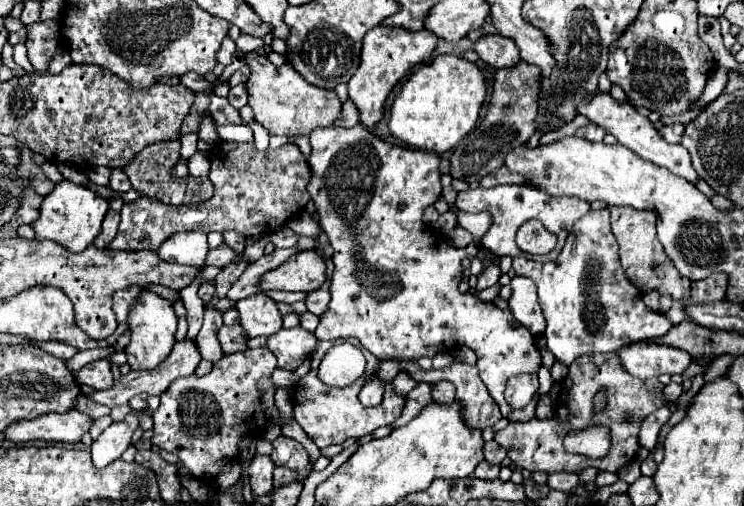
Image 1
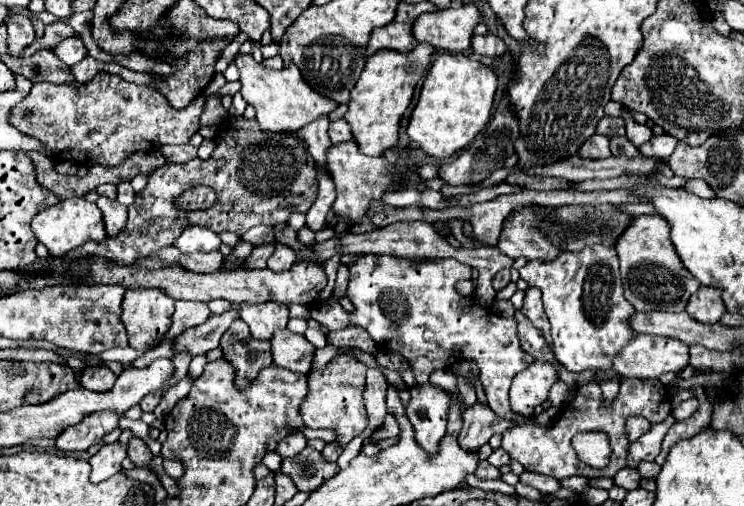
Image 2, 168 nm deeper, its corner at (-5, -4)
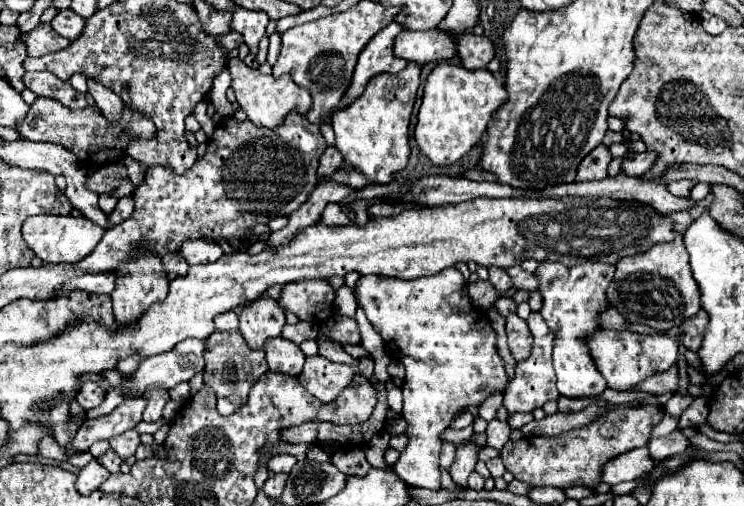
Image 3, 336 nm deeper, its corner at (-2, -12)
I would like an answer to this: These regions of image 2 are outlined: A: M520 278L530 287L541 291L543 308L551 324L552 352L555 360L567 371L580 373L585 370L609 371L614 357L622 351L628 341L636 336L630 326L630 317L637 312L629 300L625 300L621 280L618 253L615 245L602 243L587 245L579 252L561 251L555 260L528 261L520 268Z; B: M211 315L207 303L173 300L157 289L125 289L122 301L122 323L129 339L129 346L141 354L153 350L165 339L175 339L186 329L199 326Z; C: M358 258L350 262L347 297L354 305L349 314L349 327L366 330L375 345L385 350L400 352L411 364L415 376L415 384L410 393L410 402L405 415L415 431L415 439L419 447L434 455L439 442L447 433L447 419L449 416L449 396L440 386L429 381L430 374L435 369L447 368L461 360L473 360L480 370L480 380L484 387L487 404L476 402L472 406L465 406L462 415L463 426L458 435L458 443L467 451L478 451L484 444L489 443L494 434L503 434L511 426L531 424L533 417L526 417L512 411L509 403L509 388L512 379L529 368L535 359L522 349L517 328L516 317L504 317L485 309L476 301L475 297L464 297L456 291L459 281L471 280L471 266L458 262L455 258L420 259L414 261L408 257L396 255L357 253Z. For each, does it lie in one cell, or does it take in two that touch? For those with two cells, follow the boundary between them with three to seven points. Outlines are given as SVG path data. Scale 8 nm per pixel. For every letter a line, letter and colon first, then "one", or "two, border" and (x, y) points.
A: one
B: two, border (175, 301), (171, 324), (165, 338)
C: two, border (487, 403), (495, 413), (511, 420), (515, 424)

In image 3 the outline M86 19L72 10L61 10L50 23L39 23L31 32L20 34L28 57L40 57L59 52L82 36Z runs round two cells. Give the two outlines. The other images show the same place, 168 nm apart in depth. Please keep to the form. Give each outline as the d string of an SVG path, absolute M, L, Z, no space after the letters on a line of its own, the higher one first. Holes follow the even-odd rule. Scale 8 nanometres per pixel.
M67 9L56 13L56 16L53 17L50 24L52 28L55 29L57 34L63 36L63 38L66 38L66 40L73 42L82 36L83 30L86 26L86 19L75 15L75 12Z
M39 23L31 32L20 34L22 44L27 49L28 57L40 57L59 52L71 44L55 32L50 23Z

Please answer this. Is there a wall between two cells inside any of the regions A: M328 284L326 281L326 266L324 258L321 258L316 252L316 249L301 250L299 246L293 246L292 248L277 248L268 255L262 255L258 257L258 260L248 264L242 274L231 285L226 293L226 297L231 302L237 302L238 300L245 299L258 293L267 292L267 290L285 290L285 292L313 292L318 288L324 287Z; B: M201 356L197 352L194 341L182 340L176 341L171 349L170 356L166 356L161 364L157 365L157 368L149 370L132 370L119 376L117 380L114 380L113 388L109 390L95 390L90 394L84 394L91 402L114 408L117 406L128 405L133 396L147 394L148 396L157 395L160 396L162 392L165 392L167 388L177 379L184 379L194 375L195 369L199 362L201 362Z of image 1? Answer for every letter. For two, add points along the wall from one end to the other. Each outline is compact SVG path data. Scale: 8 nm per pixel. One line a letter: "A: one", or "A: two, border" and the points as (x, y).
A: two, border (302, 251), (298, 251), (278, 266), (267, 271), (257, 283), (259, 289)
B: one

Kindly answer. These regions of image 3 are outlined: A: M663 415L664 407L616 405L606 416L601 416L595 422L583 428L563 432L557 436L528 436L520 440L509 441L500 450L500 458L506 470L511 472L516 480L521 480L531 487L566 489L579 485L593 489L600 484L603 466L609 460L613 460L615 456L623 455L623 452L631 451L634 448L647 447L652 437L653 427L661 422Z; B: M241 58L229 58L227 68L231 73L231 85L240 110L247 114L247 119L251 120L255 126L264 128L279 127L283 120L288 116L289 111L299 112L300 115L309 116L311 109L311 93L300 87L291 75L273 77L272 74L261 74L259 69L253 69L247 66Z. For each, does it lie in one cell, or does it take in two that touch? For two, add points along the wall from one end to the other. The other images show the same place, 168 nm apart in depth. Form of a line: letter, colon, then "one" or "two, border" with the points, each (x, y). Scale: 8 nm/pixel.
A: one
B: one

